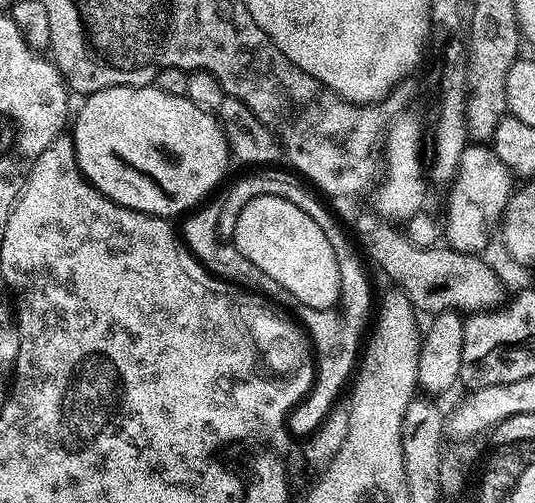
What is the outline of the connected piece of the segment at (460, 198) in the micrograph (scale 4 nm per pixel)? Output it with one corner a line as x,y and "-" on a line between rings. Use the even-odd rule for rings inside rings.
468,143
461,156
459,171
453,181
449,212
451,230
446,241
457,252
483,254
491,240
491,228
498,229
513,195
513,173
507,169
505,162
486,143

